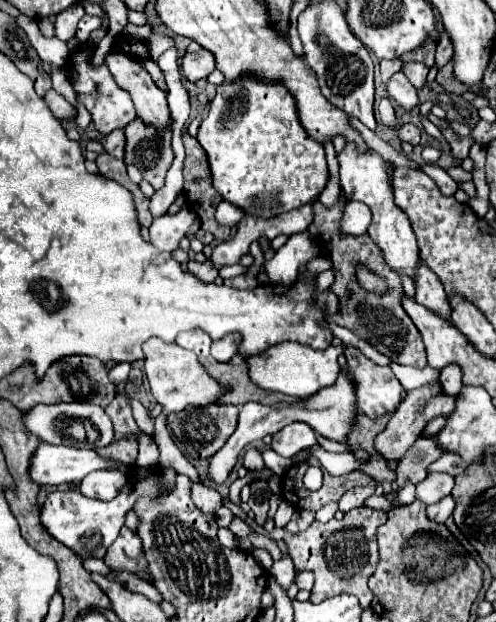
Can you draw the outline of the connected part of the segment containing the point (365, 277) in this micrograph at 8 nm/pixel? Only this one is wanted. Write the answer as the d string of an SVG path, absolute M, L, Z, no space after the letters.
M364 266L358 268L358 280L370 292L386 292L386 280L384 278L378 278L372 272L368 272Z

